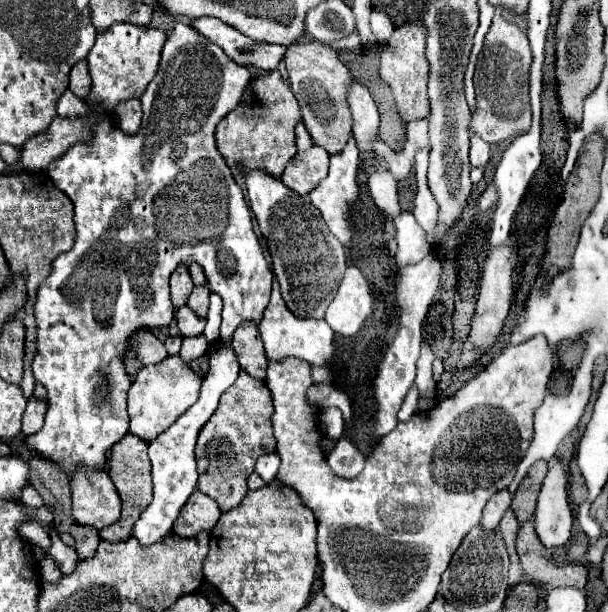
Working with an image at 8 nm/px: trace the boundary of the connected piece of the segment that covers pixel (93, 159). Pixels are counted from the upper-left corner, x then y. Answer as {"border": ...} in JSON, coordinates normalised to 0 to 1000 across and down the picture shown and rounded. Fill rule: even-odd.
{"border":[[[291,36],[275,59],[265,85],[265,105],[258,124],[235,150],[235,203],[219,222],[196,212],[186,190],[169,196],[153,219],[153,235],[123,235],[81,268],[77,284],[87,301],[104,310],[120,333],[127,333],[123,359],[123,399],[117,408],[100,412],[87,431],[84,448],[67,461],[61,474],[61,490],[54,497],[58,529],[61,529],[61,575],[51,592],[51,608],[58,624],[71,627],[77,637],[77,676],[74,693],[64,706],[41,712],[41,732],[71,752],[90,755],[110,778],[117,778],[127,761],[169,765],[176,752],[176,735],[196,722],[212,703],[209,676],[209,637],[215,621],[202,601],[202,585],[209,572],[209,556],[219,539],[248,533],[278,533],[288,503],[278,490],[278,451],[294,431],[324,428],[337,441],[340,467],[321,467],[308,500],[331,520],[344,507],[344,480],[354,477],[367,487],[367,529],[360,559],[347,562],[344,608],[334,618],[334,631],[324,657],[294,685],[285,690],[268,709],[245,722],[245,748],[250,761],[252,820],[238,830],[219,861],[219,876],[235,892],[248,892],[268,882],[294,843],[301,824],[324,797],[324,755],[321,755],[321,722],[334,696],[350,680],[360,660],[360,647],[387,624],[393,611],[390,582],[377,569],[387,536],[396,526],[426,526],[429,556],[436,562],[436,578],[442,588],[469,588],[475,582],[495,585],[502,592],[538,595],[548,582],[548,542],[561,549],[584,549],[600,526],[600,510],[610,507],[607,464],[587,435],[574,435],[567,454],[538,503],[535,523],[495,523],[482,516],[462,487],[456,458],[449,461],[449,444],[436,428],[426,392],[416,379],[413,346],[403,333],[400,314],[390,304],[377,271],[354,239],[354,209],[363,193],[383,180],[393,163],[400,141],[413,131],[403,108],[387,105],[357,72],[344,69],[334,56],[317,49],[311,39]]]}

